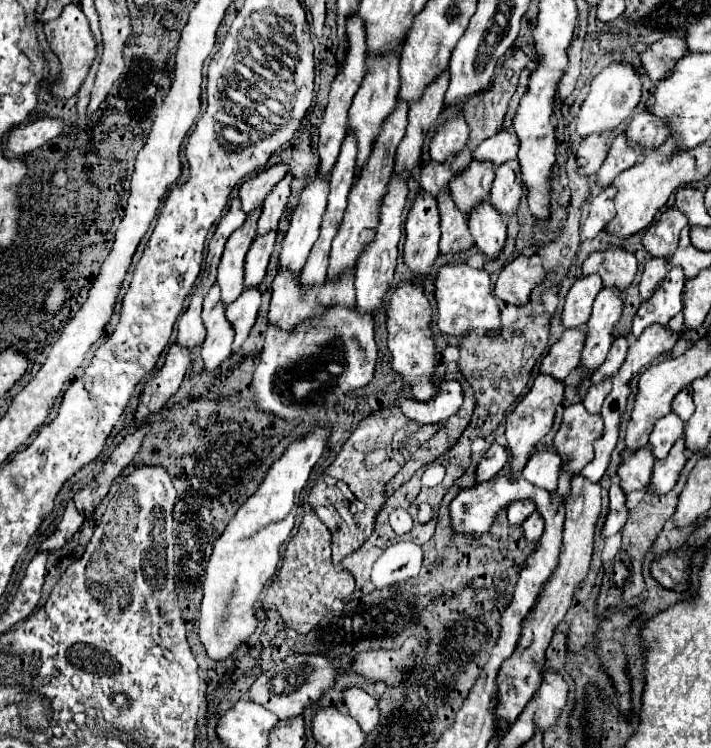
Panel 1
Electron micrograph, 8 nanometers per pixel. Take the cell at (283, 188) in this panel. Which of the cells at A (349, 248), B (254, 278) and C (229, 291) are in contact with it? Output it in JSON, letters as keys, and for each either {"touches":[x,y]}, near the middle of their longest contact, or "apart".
{"A":"apart","B":{"touches":[267,231]},"C":{"touches":[257,221]}}

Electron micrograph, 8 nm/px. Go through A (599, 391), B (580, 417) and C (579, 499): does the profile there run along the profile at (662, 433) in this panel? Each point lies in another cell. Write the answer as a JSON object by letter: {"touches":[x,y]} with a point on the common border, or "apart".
{"A":"apart","B":"apart","C":"apart"}

